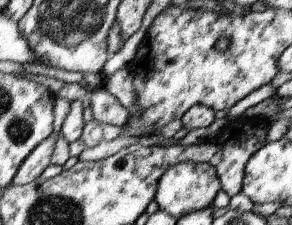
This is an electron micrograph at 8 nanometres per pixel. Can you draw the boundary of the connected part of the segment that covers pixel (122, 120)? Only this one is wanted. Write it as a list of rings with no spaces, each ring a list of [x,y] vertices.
[[[103,85],[93,90],[89,106],[92,108],[93,118],[104,124],[124,127],[131,115],[129,110],[124,108],[122,103]]]

